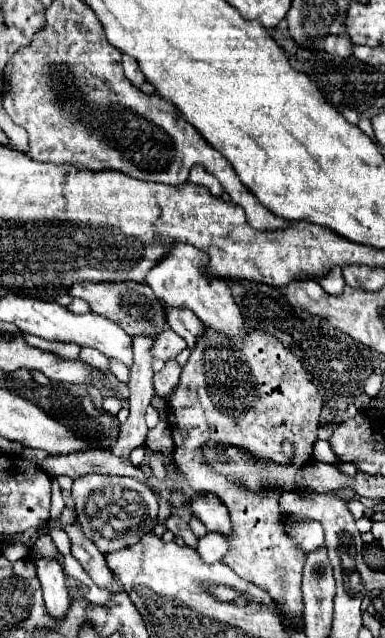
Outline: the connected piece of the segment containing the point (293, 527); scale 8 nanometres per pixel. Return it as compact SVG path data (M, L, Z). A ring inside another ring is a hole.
M288 520L284 526L306 552L314 552L324 544L324 530L322 524L316 520Z

